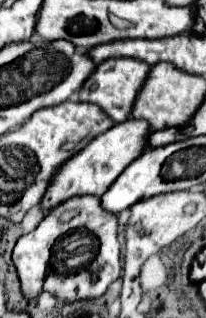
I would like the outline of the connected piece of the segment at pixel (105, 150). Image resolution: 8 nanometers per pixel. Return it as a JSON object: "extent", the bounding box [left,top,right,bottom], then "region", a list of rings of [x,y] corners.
{"extent":[41,119,149,209],"region":[[[129,119],[129,121],[123,121],[115,127],[111,127],[109,131],[95,137],[83,151],[79,151],[75,157],[71,157],[57,171],[53,183],[49,185],[49,189],[41,201],[41,207],[51,209],[73,195],[101,197],[111,187],[111,183],[121,175],[121,171],[125,171],[139,155],[143,155],[147,147],[149,147],[149,123],[145,119]]]}

